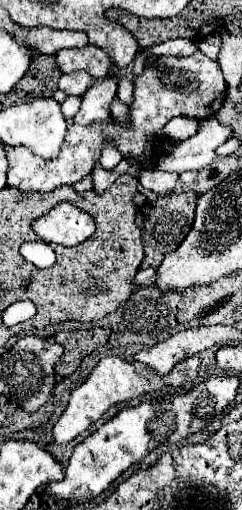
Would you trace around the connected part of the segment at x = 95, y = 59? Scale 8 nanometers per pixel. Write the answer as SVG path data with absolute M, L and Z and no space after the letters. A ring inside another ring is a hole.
M94 44L84 48L60 50L56 54L56 62L64 74L74 70L86 70L88 74L94 74L94 78L108 78L114 68L114 62L110 62L110 56Z

